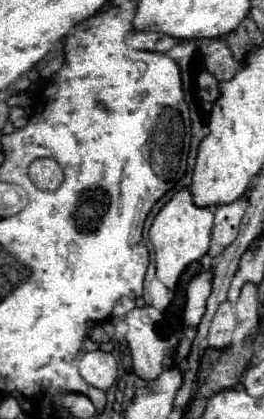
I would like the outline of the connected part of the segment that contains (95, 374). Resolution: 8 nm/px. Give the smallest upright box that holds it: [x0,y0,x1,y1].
[80,351,118,389]

